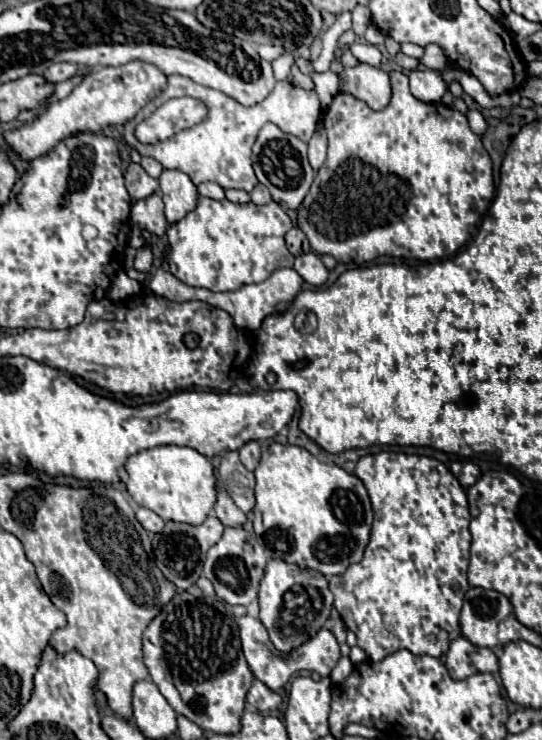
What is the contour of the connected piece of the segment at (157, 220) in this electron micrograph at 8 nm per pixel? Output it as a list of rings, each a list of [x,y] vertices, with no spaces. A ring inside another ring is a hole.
[[[151,194],[143,200],[137,200],[131,206],[131,224],[137,228],[145,228],[149,232],[155,232],[157,236],[163,236],[167,230],[167,220],[163,214],[163,200],[159,194]]]

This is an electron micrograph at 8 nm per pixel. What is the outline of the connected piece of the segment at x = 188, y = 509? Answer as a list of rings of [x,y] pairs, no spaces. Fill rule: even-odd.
[[[155,446],[131,456],[125,464],[129,482],[127,490],[131,498],[153,512],[157,512],[163,520],[187,522],[191,526],[199,526],[211,512],[217,500],[217,478],[213,464],[189,446]]]

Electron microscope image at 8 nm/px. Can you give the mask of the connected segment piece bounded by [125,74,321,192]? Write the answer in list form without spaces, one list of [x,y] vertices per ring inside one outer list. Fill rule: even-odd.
[[[173,74],[167,78],[167,88],[161,92],[161,96],[151,100],[131,122],[125,124],[125,140],[129,142],[129,146],[135,146],[141,156],[143,154],[153,156],[167,170],[185,172],[195,184],[219,182],[221,188],[237,188],[237,190],[251,192],[253,186],[257,184],[257,178],[255,178],[255,172],[251,166],[251,146],[253,146],[259,130],[263,128],[263,124],[273,122],[283,132],[293,134],[293,136],[301,138],[303,142],[309,142],[309,138],[315,132],[319,116],[321,116],[321,106],[319,106],[317,94],[313,90],[295,90],[295,86],[291,86],[287,82],[277,82],[275,90],[263,102],[247,108],[219,90],[199,86],[199,84],[191,82],[189,78]],[[179,96],[193,96],[193,98],[203,100],[209,108],[207,120],[193,128],[181,130],[179,134],[167,138],[167,142],[157,142],[155,146],[141,144],[135,138],[135,126],[139,122],[143,122],[143,118],[147,118],[147,114],[151,114],[151,110],[155,110],[163,102],[167,102],[171,98],[179,98]]]

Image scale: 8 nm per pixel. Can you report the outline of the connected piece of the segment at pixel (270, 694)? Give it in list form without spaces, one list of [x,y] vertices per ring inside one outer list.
[[[255,680],[253,686],[251,686],[251,690],[247,692],[247,702],[249,702],[251,706],[255,706],[259,712],[267,714],[267,712],[277,710],[279,704],[283,702],[283,698],[281,698],[281,694],[273,692],[271,688],[267,688],[263,682]]]

